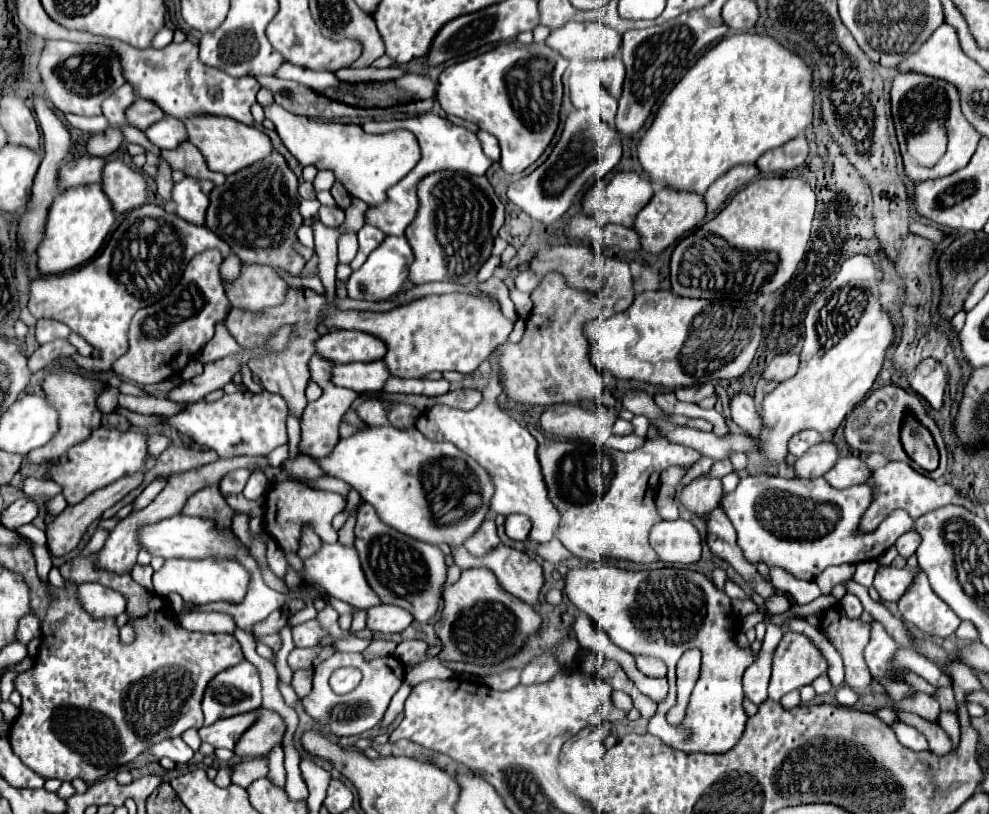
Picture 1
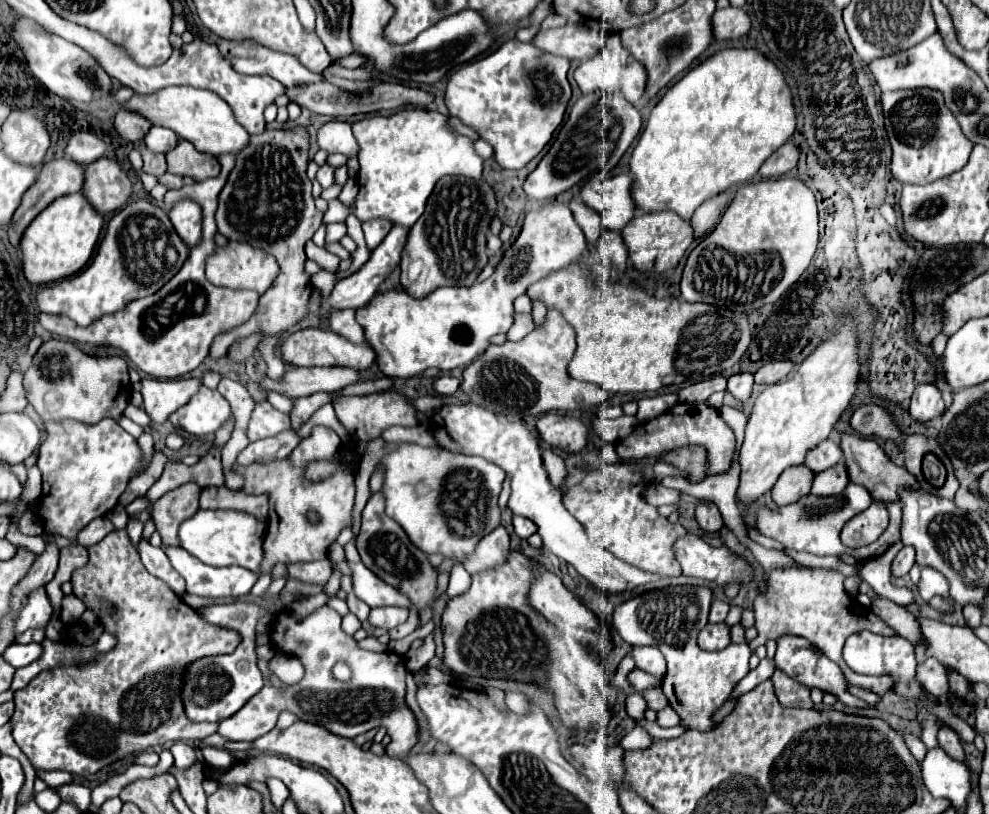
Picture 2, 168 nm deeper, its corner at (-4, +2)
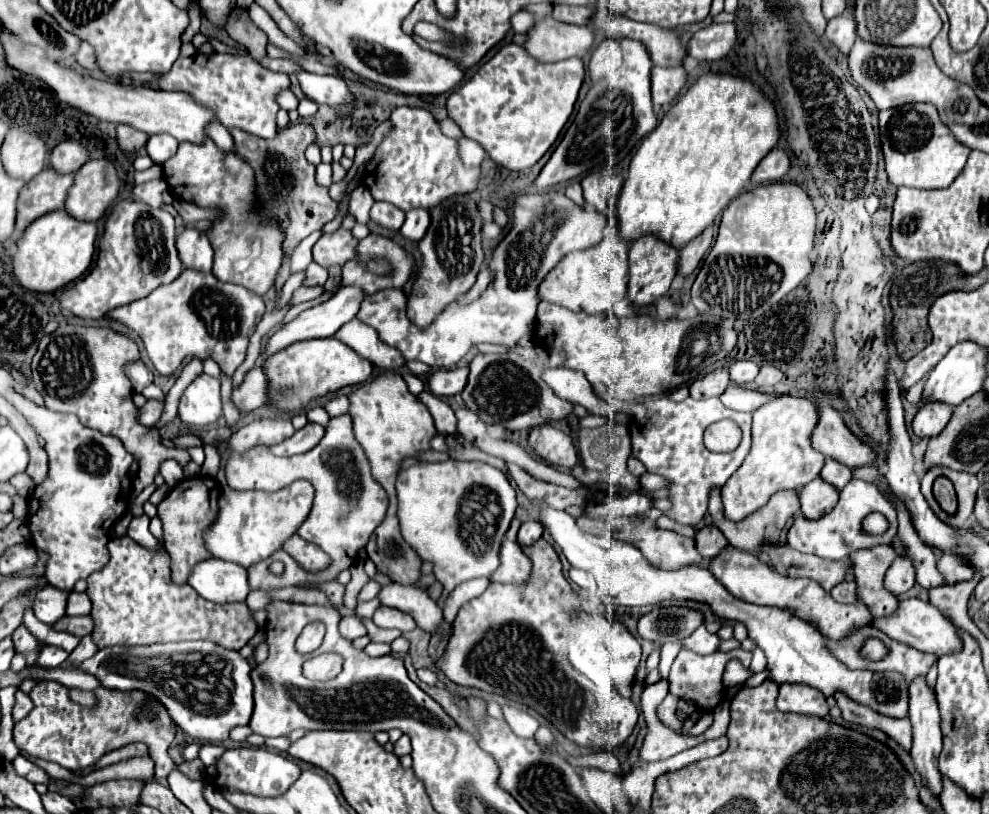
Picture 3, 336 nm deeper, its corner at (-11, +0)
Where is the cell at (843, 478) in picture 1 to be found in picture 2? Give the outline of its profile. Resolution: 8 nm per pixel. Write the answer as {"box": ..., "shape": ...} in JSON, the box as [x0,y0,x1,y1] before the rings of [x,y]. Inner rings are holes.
{"box":[811,464,849,496],"shape":[[[837,464],[837,468],[829,468],[821,474],[815,474],[813,484],[811,484],[811,494],[813,496],[837,496],[839,492],[845,490],[849,484],[849,476],[845,472],[845,464]]]}

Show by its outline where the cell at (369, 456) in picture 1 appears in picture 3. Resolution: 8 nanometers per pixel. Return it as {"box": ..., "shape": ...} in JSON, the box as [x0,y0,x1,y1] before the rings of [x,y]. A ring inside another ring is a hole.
{"box":[396,460,516,608],"shape":[[[452,460],[420,462],[400,470],[396,480],[398,520],[404,540],[418,552],[422,560],[434,564],[434,574],[442,582],[444,592],[438,606],[444,608],[446,598],[456,584],[472,578],[490,578],[498,568],[500,542],[514,518],[516,492],[506,474],[486,462]]]}

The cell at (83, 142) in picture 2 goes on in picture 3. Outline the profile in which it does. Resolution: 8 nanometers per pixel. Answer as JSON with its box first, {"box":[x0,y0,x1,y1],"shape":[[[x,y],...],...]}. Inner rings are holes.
{"box":[50,140,90,174],"shape":[[[64,140],[50,152],[50,166],[54,170],[60,170],[62,174],[80,170],[80,166],[84,166],[84,162],[88,160],[90,160],[88,148],[76,140]]]}

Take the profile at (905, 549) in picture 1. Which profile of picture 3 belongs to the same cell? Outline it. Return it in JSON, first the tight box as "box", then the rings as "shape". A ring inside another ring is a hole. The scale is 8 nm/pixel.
{"box":[884,558,916,596],"shape":[[[896,558],[884,578],[886,588],[892,590],[892,594],[896,594],[896,596],[910,590],[914,586],[914,582],[916,582],[914,580],[914,566],[912,566],[912,562],[908,562],[908,558]]]}

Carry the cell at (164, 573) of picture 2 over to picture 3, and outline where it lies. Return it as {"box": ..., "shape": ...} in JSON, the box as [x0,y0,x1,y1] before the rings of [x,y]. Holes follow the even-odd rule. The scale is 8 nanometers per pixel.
{"box":[128,514,164,552],"shape":[[[144,514],[140,518],[134,518],[128,526],[128,536],[132,536],[132,540],[136,540],[140,546],[144,546],[150,552],[164,552],[160,540],[156,540],[150,532],[150,518]]]}

